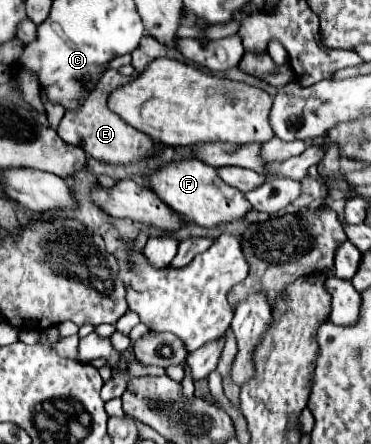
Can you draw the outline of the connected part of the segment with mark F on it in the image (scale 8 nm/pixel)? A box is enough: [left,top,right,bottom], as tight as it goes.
[144,158,252,228]

